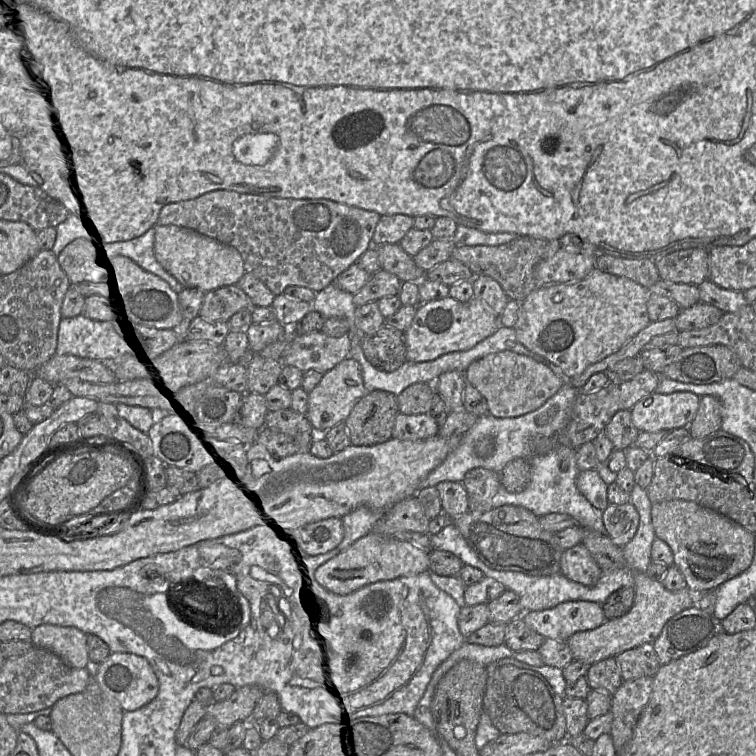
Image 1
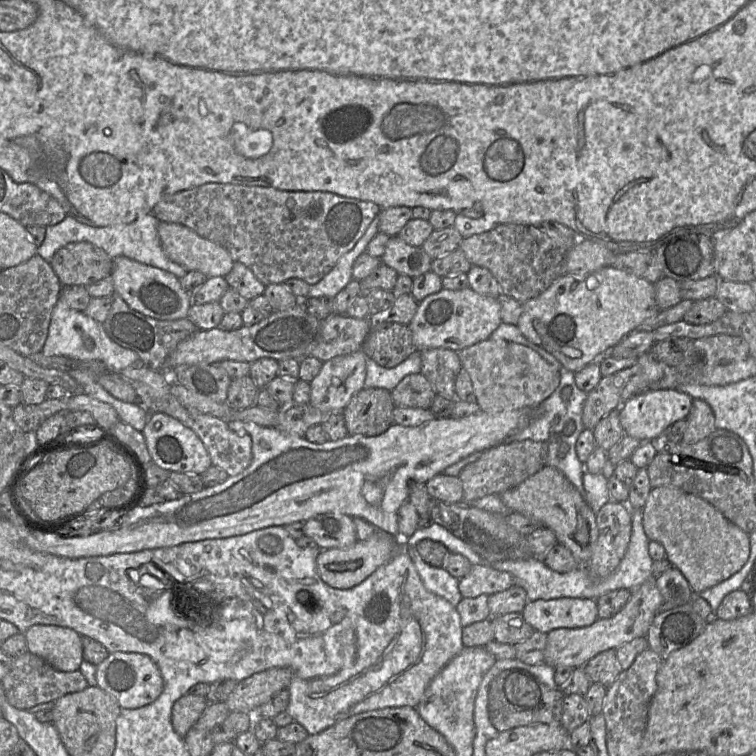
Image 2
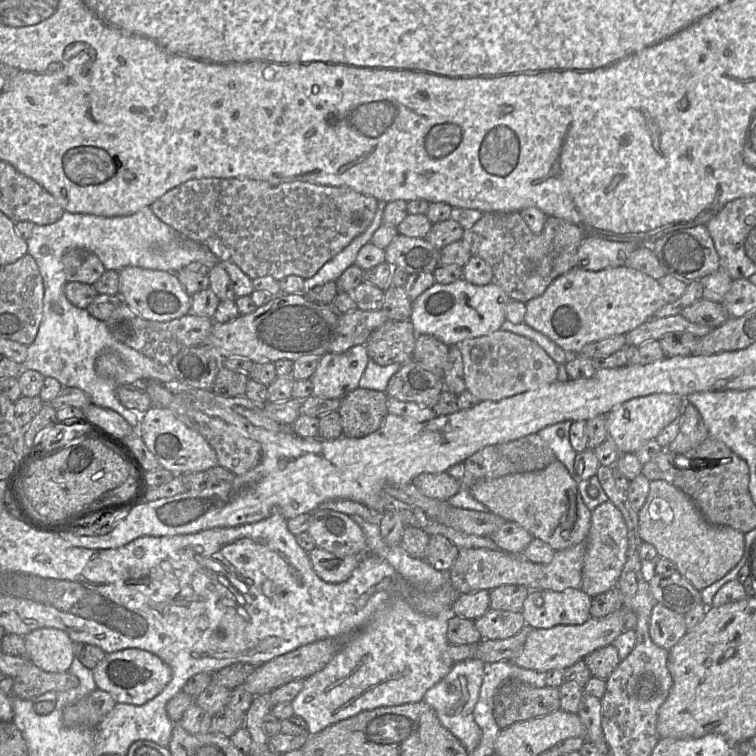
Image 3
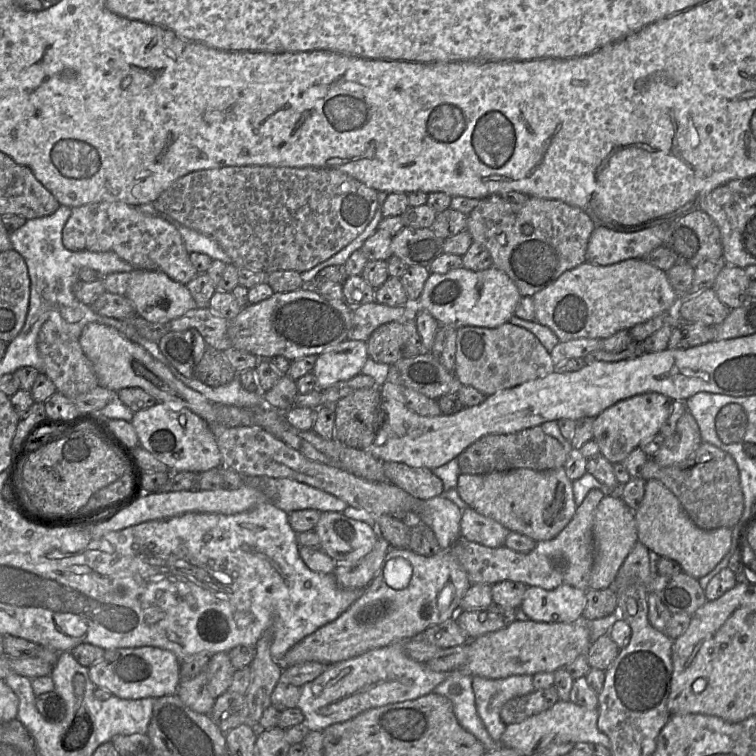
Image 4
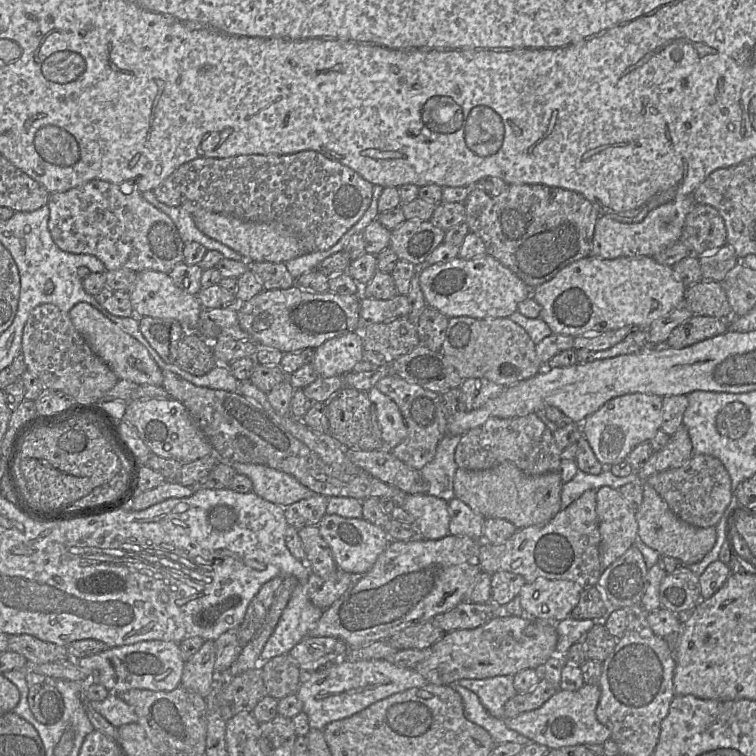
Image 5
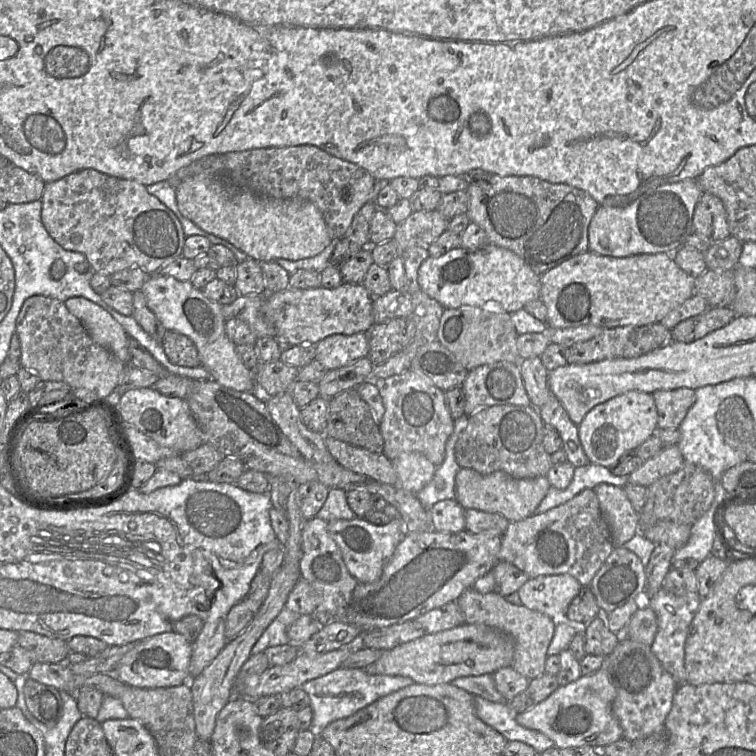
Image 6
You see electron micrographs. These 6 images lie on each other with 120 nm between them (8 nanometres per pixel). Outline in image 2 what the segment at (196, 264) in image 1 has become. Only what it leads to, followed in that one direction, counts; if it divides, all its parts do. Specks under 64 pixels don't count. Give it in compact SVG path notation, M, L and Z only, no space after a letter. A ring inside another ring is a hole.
M160 221L158 236L166 256L187 272L197 270L207 278L225 277L233 267L234 260L224 247L182 224Z

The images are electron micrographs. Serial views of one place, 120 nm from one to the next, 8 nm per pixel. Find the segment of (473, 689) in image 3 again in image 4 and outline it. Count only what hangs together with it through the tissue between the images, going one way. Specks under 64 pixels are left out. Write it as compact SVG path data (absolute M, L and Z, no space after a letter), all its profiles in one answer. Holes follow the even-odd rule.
M451 671L433 692L447 697L452 702L459 724L473 734L483 744L486 751L499 749L503 746L491 738L478 715L472 678L473 675L465 671Z

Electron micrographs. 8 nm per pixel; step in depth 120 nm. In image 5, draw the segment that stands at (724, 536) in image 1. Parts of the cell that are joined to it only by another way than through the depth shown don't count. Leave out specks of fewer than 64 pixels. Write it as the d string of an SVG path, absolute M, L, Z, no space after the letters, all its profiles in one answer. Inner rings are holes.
M647 482L643 483L643 502L636 511L638 538L647 546L656 550L661 556L680 559L687 565L701 561L714 547L717 539L715 527L700 528L680 519L668 504Z

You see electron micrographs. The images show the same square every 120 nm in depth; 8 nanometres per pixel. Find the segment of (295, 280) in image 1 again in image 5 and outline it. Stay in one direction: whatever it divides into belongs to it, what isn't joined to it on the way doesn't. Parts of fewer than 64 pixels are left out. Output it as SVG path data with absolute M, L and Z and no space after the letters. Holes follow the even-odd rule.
M313 150L294 154L249 154L228 158L201 157L182 164L153 192L168 205L184 209L190 215L199 209L228 215L239 220L267 223L293 232L303 245L303 254L324 251L339 239L368 209L373 184L353 169Z

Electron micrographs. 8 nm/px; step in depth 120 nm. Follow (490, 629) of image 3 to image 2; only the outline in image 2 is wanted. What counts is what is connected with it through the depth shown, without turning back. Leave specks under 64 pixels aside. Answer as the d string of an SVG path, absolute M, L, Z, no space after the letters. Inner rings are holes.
M509 613L490 619L494 628L494 641L498 643L515 645L527 640L535 632L522 613Z

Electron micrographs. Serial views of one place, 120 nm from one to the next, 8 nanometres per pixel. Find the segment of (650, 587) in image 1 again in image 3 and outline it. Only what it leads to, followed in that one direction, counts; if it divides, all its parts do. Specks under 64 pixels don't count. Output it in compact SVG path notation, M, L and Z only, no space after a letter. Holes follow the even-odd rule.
M622 607L604 618L590 617L580 625L557 625L548 629L531 629L521 654L513 660L513 663L525 669L544 673L550 670L564 670L583 660L593 651L612 644L626 629L634 629L636 622L636 615Z

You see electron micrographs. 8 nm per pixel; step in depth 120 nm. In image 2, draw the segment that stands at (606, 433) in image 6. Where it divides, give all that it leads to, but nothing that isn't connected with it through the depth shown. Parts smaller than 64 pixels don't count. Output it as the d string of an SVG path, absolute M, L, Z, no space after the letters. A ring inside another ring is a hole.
M677 389L646 390L625 401L619 408L619 419L624 434L641 441L653 441L678 420L686 419L693 398Z

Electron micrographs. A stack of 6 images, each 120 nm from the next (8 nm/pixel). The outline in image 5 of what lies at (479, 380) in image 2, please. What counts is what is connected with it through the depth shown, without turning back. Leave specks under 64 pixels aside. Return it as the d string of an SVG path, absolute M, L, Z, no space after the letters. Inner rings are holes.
M460 316L449 318L441 352L462 379L486 378L509 387L545 368L535 348L536 344L529 334L509 317L477 319Z

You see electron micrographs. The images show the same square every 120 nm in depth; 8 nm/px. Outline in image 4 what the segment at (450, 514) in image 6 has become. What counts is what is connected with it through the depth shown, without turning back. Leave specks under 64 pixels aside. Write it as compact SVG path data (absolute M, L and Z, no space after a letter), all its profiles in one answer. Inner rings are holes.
M467 507L462 510L460 520L460 538L477 542L488 547L504 546L510 531L493 520Z

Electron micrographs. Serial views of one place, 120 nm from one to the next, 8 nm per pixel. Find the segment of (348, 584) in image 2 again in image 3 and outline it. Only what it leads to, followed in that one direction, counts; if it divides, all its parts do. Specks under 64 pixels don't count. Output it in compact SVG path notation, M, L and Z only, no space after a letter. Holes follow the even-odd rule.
M318 547L308 553L315 573L322 580L334 584L346 581L362 557L362 555L336 556Z

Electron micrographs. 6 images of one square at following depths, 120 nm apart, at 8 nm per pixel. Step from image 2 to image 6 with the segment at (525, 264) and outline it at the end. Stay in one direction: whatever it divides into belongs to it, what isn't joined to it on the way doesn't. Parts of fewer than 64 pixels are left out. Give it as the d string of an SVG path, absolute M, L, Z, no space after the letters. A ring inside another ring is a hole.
M491 175L486 181L470 184L466 191L469 198L466 214L471 222L486 232L488 243L514 252L540 276L562 262L589 251L589 225L599 205L582 189L533 176Z

